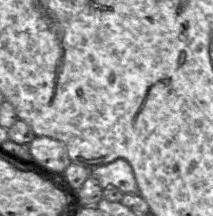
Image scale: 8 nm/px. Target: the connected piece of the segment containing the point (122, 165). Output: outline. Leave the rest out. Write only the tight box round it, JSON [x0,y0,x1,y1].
[89,159,139,194]

